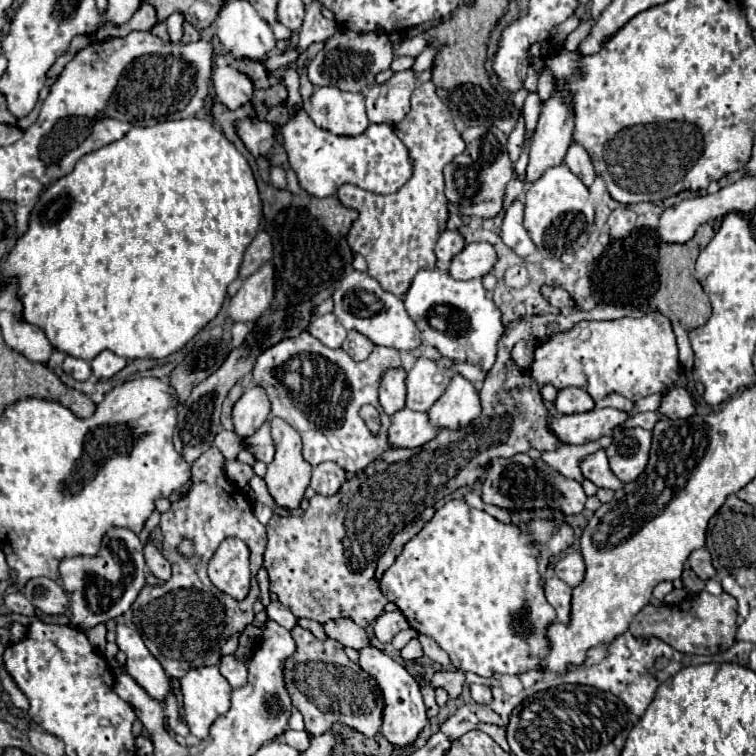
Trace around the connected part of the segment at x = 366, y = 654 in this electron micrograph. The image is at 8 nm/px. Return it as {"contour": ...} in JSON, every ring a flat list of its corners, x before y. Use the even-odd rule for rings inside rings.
{"contour":[[367,645,367,647,359,649,359,665,367,673,371,673,371,677,377,679,377,685,383,691,383,697,385,697,383,725,381,725,383,737,389,743,397,745,397,747,413,745,417,741,419,733,423,731,423,727,427,725,425,705,423,705,423,697,421,697,421,691,419,691,417,681,411,677,411,673,403,665,399,665,387,653,383,653,381,649,377,649,373,645]]}

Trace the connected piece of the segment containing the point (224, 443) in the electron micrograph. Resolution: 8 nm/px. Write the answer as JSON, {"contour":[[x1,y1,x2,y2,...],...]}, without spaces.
{"contour":[[221,431,215,437,215,445,221,449,225,459,233,461,237,457,237,453,241,451,241,447,243,447,243,439,239,435,235,435,233,431]]}

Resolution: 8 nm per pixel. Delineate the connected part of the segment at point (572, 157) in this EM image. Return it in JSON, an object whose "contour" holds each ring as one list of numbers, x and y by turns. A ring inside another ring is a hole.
{"contour":[[571,143,569,151,567,151,567,155,565,155,565,165,567,165,567,167,571,169,571,173,577,175,587,187,593,185,593,181,595,181,597,175,595,175,593,163,591,163,587,151,585,151,581,145]]}

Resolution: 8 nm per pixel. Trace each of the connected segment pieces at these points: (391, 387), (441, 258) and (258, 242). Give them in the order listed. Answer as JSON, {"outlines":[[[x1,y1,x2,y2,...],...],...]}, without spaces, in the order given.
{"outlines":[[[391,367,379,381,379,403,387,415,405,407,405,377,407,373,403,367]],[[443,231,437,245,435,245,435,255,439,265,447,265,461,249,465,247,465,241,459,231]],[[261,231,253,243,247,247,241,269,239,269,239,277,247,279,251,273,255,273,263,263,267,263,273,257,273,249,271,249,271,237]]]}

